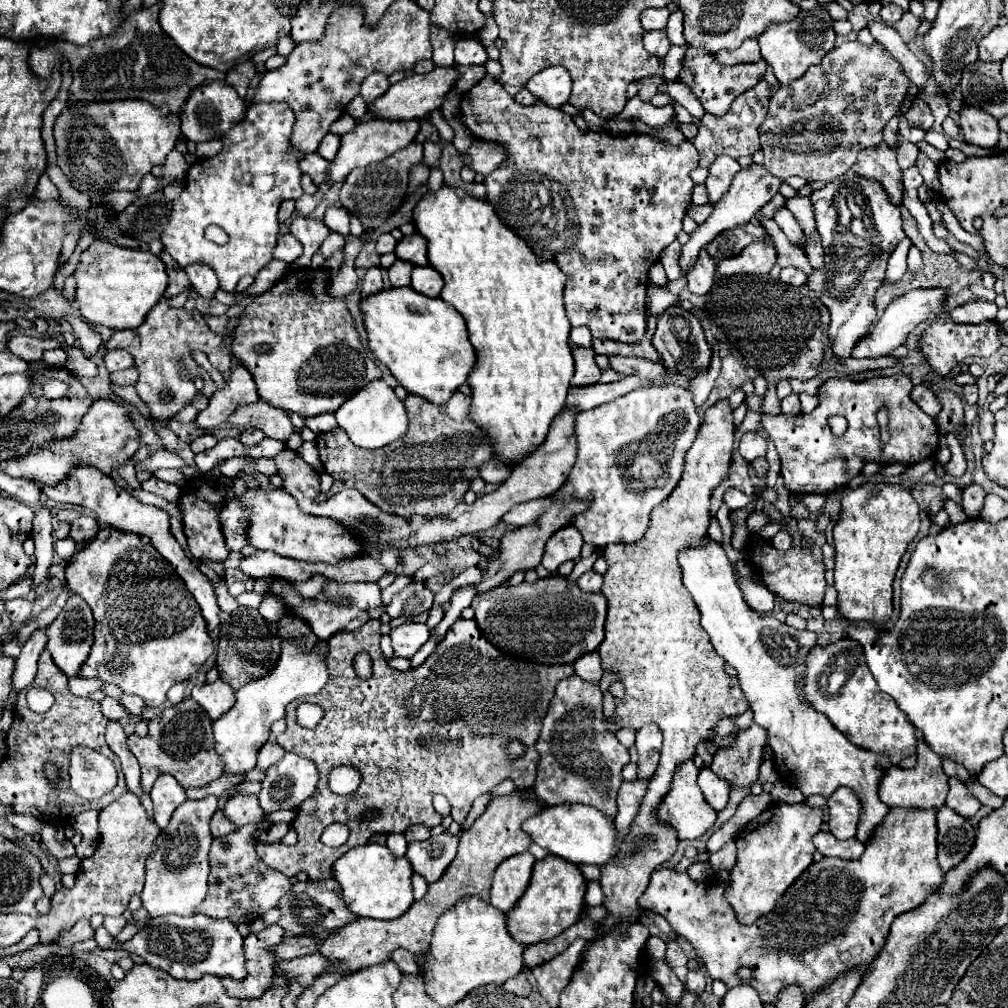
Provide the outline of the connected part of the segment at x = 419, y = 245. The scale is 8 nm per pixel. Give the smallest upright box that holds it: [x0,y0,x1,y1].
[396,233,428,265]

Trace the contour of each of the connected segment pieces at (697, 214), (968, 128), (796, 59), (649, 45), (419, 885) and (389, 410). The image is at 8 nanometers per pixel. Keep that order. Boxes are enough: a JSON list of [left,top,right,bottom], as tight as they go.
[[688,205,712,225],[960,107,998,147],[760,7,836,85],[644,29,670,59],[412,873,428,901],[336,379,408,449]]

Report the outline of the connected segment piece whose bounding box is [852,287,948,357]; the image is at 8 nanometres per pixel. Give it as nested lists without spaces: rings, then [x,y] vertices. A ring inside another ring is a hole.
[[[930,287],[930,289],[912,289],[900,297],[896,297],[884,311],[884,315],[878,319],[878,323],[874,325],[874,333],[870,333],[868,337],[864,337],[854,349],[852,349],[852,357],[880,357],[880,355],[888,355],[892,349],[896,349],[898,345],[902,345],[908,337],[908,333],[912,329],[916,329],[920,323],[926,323],[934,317],[938,317],[940,313],[946,311],[946,299],[948,293],[946,289],[938,289],[938,287]]]

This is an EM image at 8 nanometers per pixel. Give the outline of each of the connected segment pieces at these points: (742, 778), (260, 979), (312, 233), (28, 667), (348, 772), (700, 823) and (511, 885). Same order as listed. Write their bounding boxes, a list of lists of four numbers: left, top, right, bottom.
[[710,723,768,785],[222,935,274,999],[290,217,330,261],[12,629,46,691],[328,767,362,795],[658,763,718,839],[490,851,536,913]]

